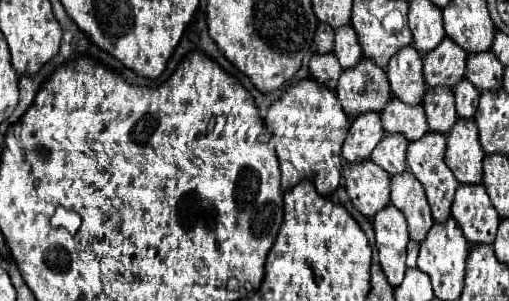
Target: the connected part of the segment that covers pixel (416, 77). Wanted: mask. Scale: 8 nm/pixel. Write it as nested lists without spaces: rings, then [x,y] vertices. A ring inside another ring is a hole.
[[[414,46],[402,48],[398,56],[390,58],[386,66],[392,94],[406,104],[418,104],[424,96],[426,84],[422,78],[422,56]]]

